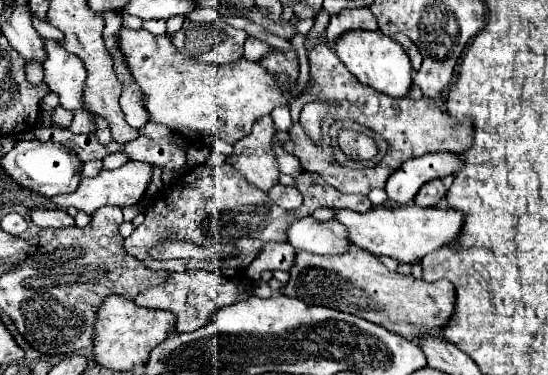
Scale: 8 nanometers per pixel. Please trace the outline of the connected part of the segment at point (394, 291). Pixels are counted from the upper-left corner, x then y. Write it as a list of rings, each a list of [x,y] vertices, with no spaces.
[[[350,246],[346,254],[318,256],[310,252],[296,252],[294,266],[288,270],[290,282],[282,290],[286,296],[300,298],[306,304],[328,306],[342,310],[374,324],[386,326],[388,330],[402,334],[408,340],[416,340],[418,330],[430,328],[432,334],[442,336],[442,324],[450,318],[454,310],[454,286],[448,280],[438,280],[434,284],[416,280],[414,276],[404,276],[384,268],[380,258],[374,254]]]

